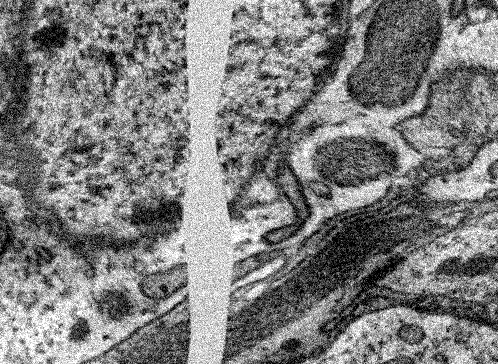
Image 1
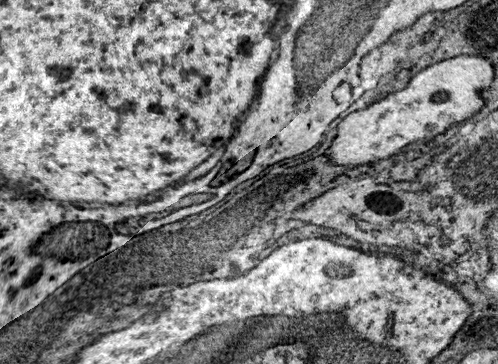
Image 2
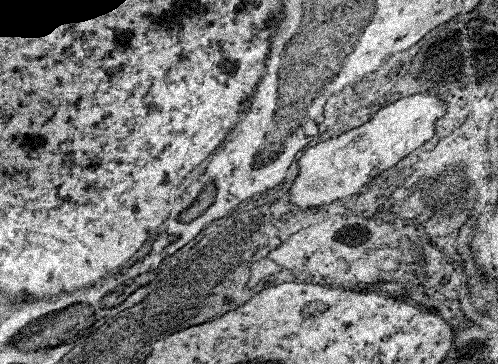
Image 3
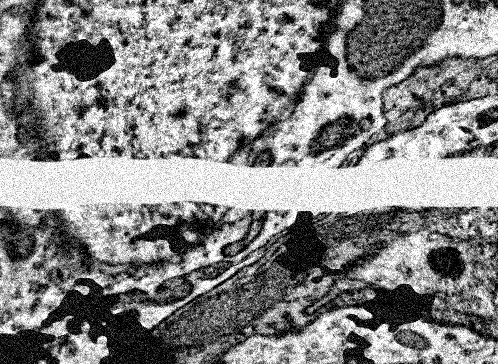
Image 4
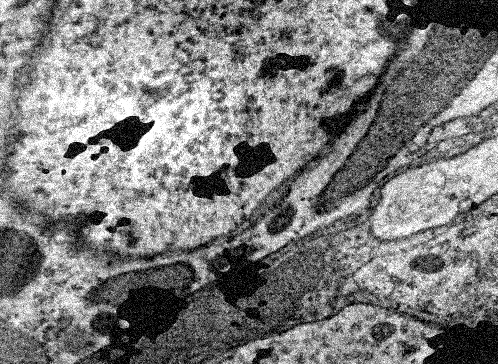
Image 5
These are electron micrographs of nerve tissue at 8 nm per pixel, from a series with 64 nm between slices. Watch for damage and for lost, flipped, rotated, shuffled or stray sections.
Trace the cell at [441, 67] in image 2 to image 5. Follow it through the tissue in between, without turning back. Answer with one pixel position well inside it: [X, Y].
[427, 198]

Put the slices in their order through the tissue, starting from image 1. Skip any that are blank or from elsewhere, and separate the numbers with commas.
1, 4, 2, 3, 5

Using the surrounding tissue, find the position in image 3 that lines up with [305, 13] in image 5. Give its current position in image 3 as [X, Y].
[179, 52]

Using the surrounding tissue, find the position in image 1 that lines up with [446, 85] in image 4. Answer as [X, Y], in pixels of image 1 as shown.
[478, 118]

